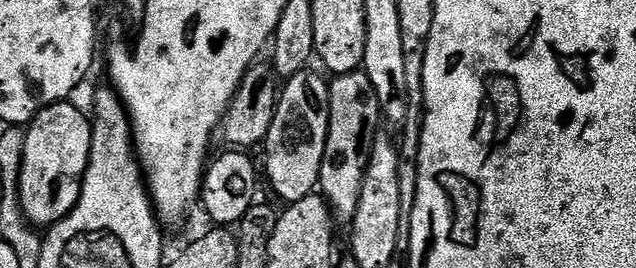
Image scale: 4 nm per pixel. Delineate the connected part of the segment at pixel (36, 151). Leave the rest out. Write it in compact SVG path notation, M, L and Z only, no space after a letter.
M73 102L48 105L35 115L25 132L23 167L16 186L20 205L28 220L37 227L51 227L60 221L60 145L86 147L92 141L92 124Z

